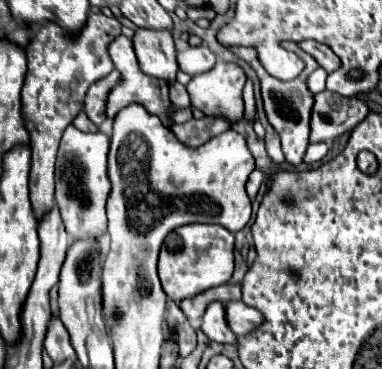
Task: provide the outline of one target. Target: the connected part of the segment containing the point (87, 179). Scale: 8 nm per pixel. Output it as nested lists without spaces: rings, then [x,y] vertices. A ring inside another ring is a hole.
[[[73,126],[65,128],[57,166],[55,166],[55,200],[61,210],[61,218],[71,240],[79,238],[101,238],[107,228],[105,200],[109,196],[109,178],[107,178],[107,152],[109,138],[101,134],[85,134]]]

